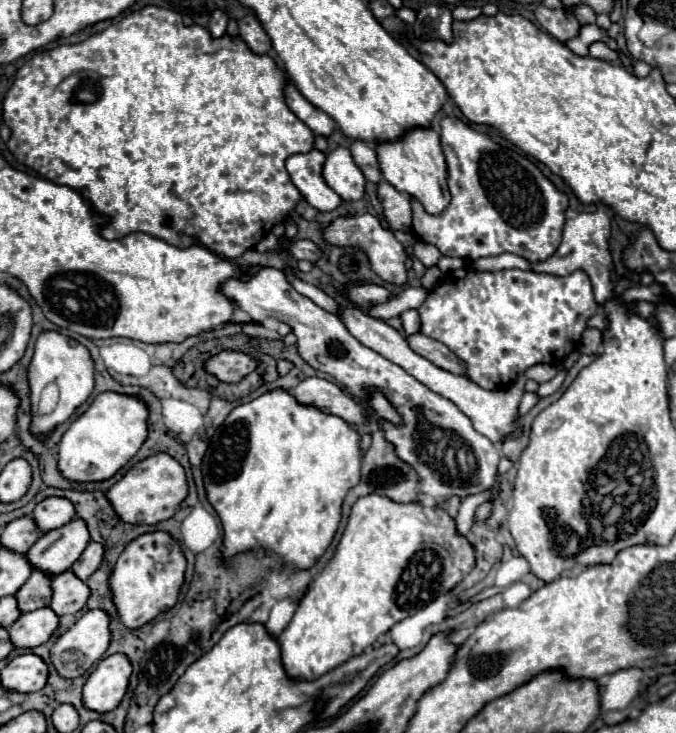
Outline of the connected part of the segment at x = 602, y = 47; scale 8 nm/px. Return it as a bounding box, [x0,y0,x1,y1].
[588,41,618,61]

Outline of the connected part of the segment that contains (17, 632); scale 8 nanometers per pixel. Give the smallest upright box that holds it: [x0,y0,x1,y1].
[8,607,58,649]

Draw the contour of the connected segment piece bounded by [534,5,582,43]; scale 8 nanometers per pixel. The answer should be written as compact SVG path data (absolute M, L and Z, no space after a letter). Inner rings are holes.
M538 5L538 9L534 11L536 21L558 41L568 41L572 37L576 37L580 33L582 23L564 9L548 9L544 5Z

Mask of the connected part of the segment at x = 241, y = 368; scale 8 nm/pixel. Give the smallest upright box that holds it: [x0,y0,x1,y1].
[204,351,258,383]

